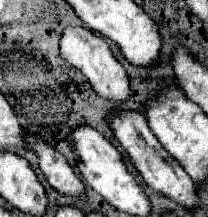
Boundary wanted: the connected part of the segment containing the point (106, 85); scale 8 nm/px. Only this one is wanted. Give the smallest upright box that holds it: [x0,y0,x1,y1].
[60,26,130,102]

